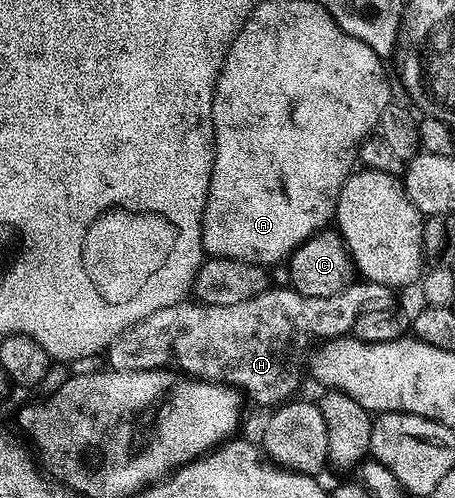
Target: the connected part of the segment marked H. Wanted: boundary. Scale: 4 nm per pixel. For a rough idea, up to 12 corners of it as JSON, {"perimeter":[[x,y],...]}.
{"perimeter":[[271,287],[179,301],[108,350],[111,369],[173,367],[274,407],[286,356],[347,336],[368,300]]}

